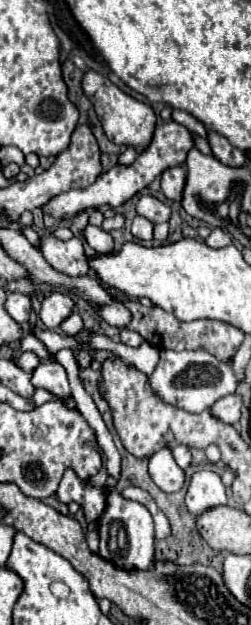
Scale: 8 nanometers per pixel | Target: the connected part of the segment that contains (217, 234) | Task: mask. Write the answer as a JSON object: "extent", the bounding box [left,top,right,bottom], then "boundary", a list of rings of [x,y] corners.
{"extent":[206,227,232,247],"boundary":[[[214,227],[212,233],[210,233],[208,239],[206,239],[206,245],[208,245],[208,247],[226,247],[226,245],[230,245],[230,243],[232,243],[232,235],[230,235],[228,231],[220,229],[220,227]]]}

